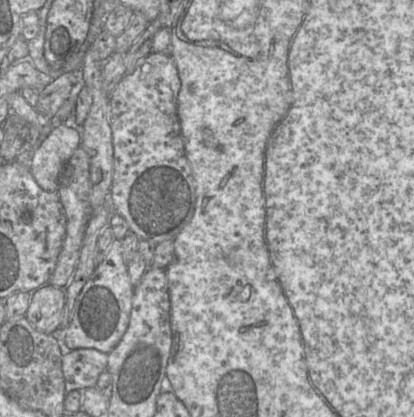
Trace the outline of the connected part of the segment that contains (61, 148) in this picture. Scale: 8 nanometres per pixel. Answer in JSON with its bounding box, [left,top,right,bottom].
[30,111,81,192]

